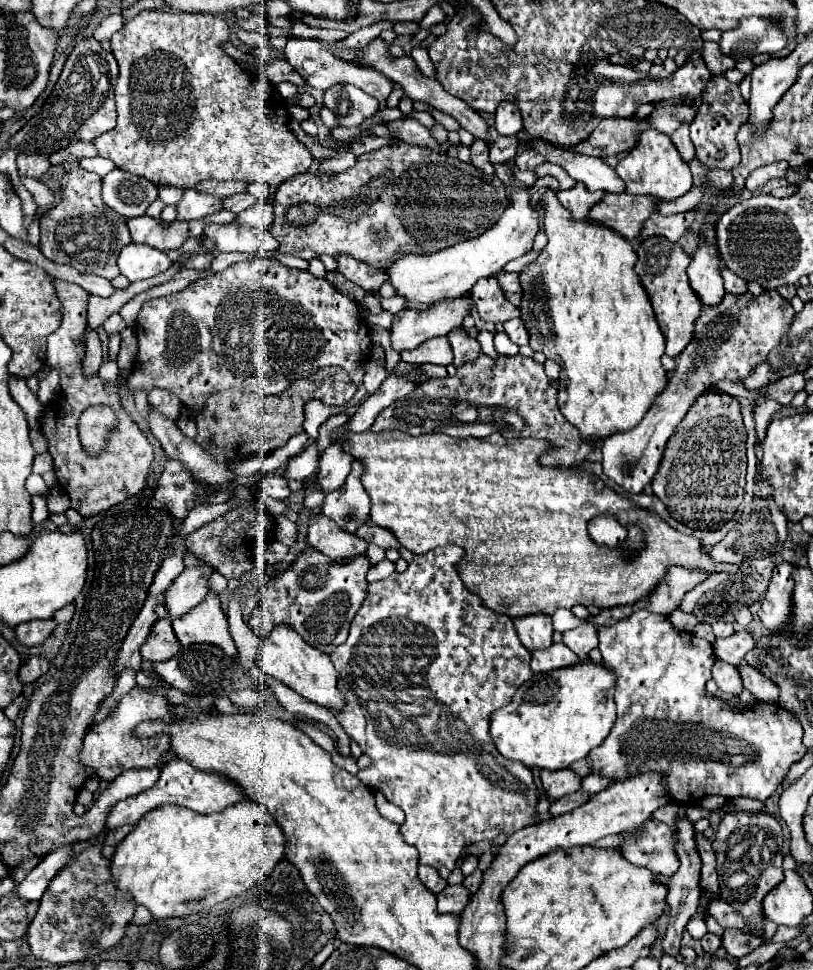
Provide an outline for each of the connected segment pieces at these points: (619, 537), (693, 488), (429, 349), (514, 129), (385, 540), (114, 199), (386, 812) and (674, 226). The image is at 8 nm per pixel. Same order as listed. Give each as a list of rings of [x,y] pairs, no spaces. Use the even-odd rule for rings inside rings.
[[[596,516],[588,524],[588,532],[594,538],[594,542],[604,544],[604,546],[618,546],[620,542],[626,540],[626,528],[616,522],[614,516]]]
[[[710,390],[702,394],[692,410],[688,410],[688,416],[680,422],[676,428],[672,440],[668,440],[668,446],[664,450],[664,458],[660,462],[660,468],[652,480],[652,492],[664,502],[670,516],[678,522],[686,524],[694,530],[718,530],[724,526],[732,516],[736,514],[742,494],[744,494],[744,476],[746,476],[746,430],[740,414],[740,402],[734,396],[728,396],[724,392]]]
[[[438,336],[436,340],[428,340],[428,344],[416,348],[412,352],[402,352],[400,356],[404,362],[412,362],[412,364],[432,362],[432,364],[446,366],[446,364],[452,364],[452,360],[454,360],[454,352],[452,352],[448,336]]]
[[[502,102],[496,108],[496,132],[502,136],[514,136],[522,130],[522,116],[516,104],[512,102]]]
[[[364,524],[364,526],[358,528],[356,536],[364,538],[366,542],[374,542],[374,544],[378,544],[382,548],[400,548],[398,538],[392,532],[388,532],[386,528],[382,528],[382,526],[366,526]]]
[[[114,168],[112,172],[108,172],[102,178],[102,202],[124,218],[134,218],[134,216],[146,214],[148,206],[156,200],[156,196],[158,196],[158,188],[152,186],[148,180],[132,176],[130,172],[124,172],[124,170],[118,170],[118,168]]]
[[[376,790],[374,792],[374,797],[376,801],[376,807],[379,813],[386,819],[395,822],[399,825],[402,825],[405,821],[405,814],[399,808],[396,807],[394,804],[388,802],[382,792],[378,792]]]
[[[688,210],[688,212],[680,212],[672,216],[652,214],[652,218],[644,224],[638,240],[646,240],[648,236],[664,236],[672,242],[678,242],[688,232],[694,220],[696,220],[696,210]]]

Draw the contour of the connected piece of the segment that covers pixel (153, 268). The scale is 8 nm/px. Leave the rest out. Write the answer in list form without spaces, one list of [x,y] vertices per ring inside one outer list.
[[[132,242],[122,248],[118,256],[118,266],[120,272],[130,282],[138,282],[138,280],[152,278],[160,272],[166,272],[172,266],[172,260],[166,256],[166,252]]]

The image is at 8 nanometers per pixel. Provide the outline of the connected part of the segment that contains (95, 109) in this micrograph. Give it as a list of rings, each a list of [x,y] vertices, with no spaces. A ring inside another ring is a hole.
[[[86,38],[78,42],[68,56],[64,70],[50,92],[48,100],[32,120],[26,122],[6,144],[22,154],[48,156],[52,150],[64,150],[72,142],[92,142],[96,136],[110,132],[116,126],[116,102],[114,84],[118,80],[118,64],[114,54],[106,52],[98,40]]]

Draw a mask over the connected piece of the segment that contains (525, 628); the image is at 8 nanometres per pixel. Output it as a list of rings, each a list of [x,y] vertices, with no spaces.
[[[528,614],[512,618],[516,632],[524,646],[532,652],[536,648],[546,648],[552,644],[552,618],[548,614]]]

